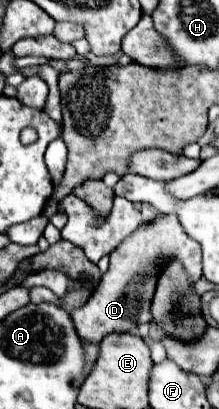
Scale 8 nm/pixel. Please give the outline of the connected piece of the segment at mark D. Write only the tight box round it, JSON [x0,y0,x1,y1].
[70,215,202,343]

